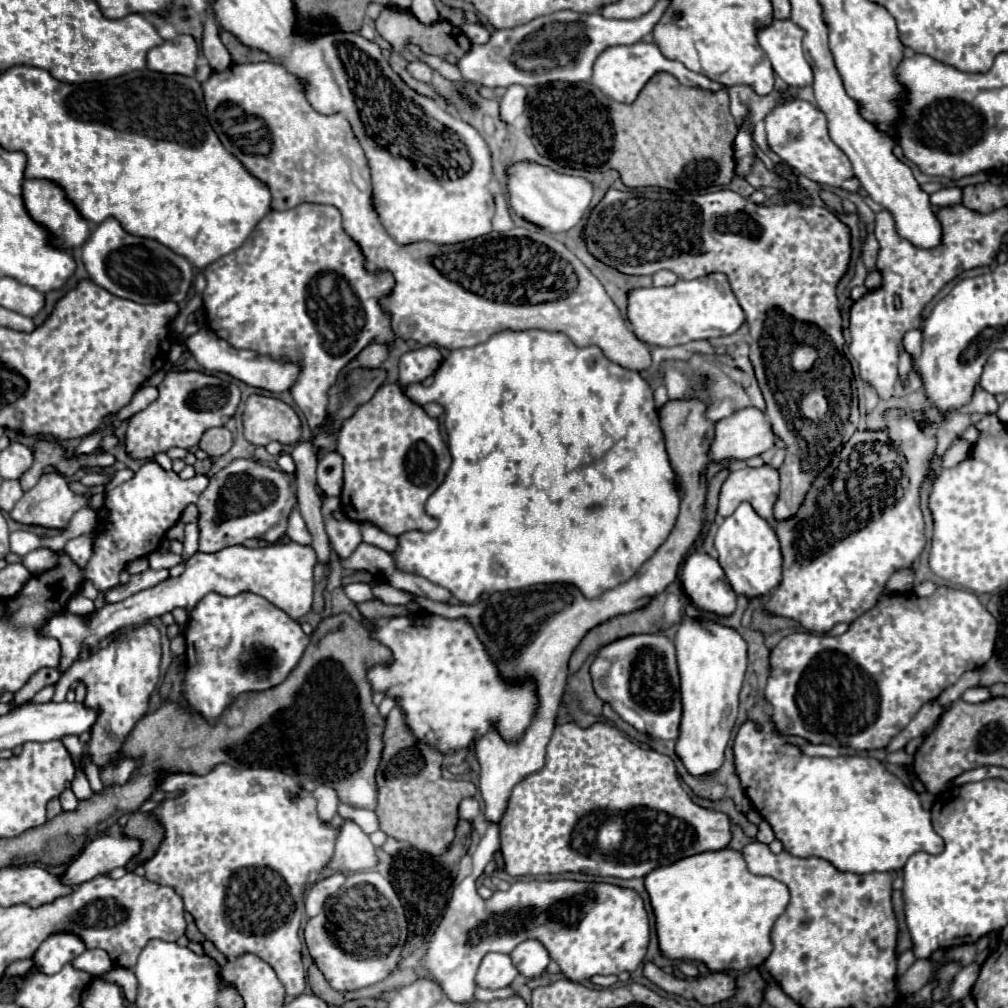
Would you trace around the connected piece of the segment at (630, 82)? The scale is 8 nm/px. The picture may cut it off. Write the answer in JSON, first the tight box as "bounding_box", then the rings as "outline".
{"bounding_box":[591,43,723,103],"outline":[[[633,43],[633,45],[619,45],[619,47],[609,47],[605,49],[597,61],[595,61],[595,67],[593,67],[593,77],[591,81],[605,93],[609,95],[611,99],[615,101],[621,101],[621,103],[633,103],[639,95],[639,91],[645,87],[645,83],[657,73],[657,71],[667,71],[671,75],[675,75],[683,85],[689,85],[689,87],[701,87],[701,89],[711,89],[711,91],[717,91],[721,89],[723,85],[707,79],[705,75],[699,75],[699,73],[693,73],[689,71],[683,63],[679,61],[671,61],[671,59],[665,59],[659,51],[659,47],[655,43]]]}

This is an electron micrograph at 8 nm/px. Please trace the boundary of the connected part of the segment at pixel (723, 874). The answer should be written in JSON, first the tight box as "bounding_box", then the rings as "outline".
{"bounding_box":[645,849,789,971],"outline":[[[719,849],[715,853],[697,853],[695,857],[683,857],[683,861],[675,861],[667,867],[659,867],[659,869],[653,869],[651,873],[645,875],[645,889],[649,893],[649,899],[651,899],[651,907],[653,907],[653,913],[655,913],[655,927],[657,927],[657,941],[659,941],[659,951],[665,959],[671,959],[671,961],[701,961],[705,963],[711,971],[741,971],[741,969],[749,969],[749,967],[759,967],[769,955],[771,955],[771,929],[775,925],[775,921],[779,919],[779,915],[785,911],[787,903],[789,903],[789,889],[787,885],[783,885],[781,881],[773,879],[773,877],[759,877],[759,875],[753,875],[749,869],[747,869],[747,863],[743,859],[743,853],[737,851],[737,849]]]}

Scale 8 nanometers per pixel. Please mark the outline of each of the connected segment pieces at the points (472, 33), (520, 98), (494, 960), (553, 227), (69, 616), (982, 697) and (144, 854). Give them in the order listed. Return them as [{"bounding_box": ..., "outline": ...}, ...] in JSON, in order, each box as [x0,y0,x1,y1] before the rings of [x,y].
[{"bounding_box":[459,23,489,43],"outline":[[[463,23],[459,25],[459,29],[463,29],[463,33],[471,43],[487,43],[489,39],[489,31],[479,23]]]},{"bounding_box":[501,85,525,125],"outline":[[[511,85],[507,87],[507,93],[501,97],[501,121],[511,125],[523,111],[525,111],[525,87],[521,85]]]},{"bounding_box":[477,953,519,989],"outline":[[[487,953],[481,961],[479,973],[477,973],[477,985],[485,989],[499,989],[513,983],[513,979],[519,975],[513,961],[505,953]]]},{"bounding_box":[509,163,593,233],"outline":[[[515,163],[509,167],[509,205],[523,219],[551,231],[561,233],[577,225],[589,209],[593,187],[583,177],[559,175],[547,167],[535,163]]]},{"bounding_box":[39,543,317,673],"outline":[[[275,543],[267,547],[247,549],[243,545],[227,547],[217,553],[203,553],[197,551],[193,557],[183,561],[180,555],[154,552],[148,556],[149,566],[154,570],[170,569],[173,566],[184,563],[185,571],[179,577],[169,577],[167,581],[161,581],[159,585],[139,591],[119,603],[107,603],[101,609],[95,609],[89,615],[75,615],[71,611],[55,613],[51,615],[43,627],[39,629],[39,635],[53,637],[61,645],[61,663],[59,673],[65,673],[81,655],[85,649],[95,649],[105,637],[115,633],[121,627],[129,625],[141,625],[147,623],[153,617],[161,617],[163,613],[183,607],[191,611],[207,593],[219,593],[225,597],[233,597],[239,593],[255,593],[265,597],[269,603],[285,611],[291,619],[301,619],[313,605],[313,565],[317,563],[315,551],[311,547],[299,545],[299,543]]]},{"bounding_box":[963,687,991,703],"outline":[[[973,687],[963,693],[963,701],[967,701],[967,703],[981,703],[981,701],[987,701],[989,697],[991,695],[989,695],[987,687]]]},{"bounding_box":[123,813,163,871],"outline":[[[133,813],[127,821],[127,825],[123,827],[123,835],[125,837],[139,837],[139,841],[143,841],[143,849],[125,865],[127,871],[133,871],[139,863],[145,863],[147,859],[151,859],[157,851],[157,845],[163,839],[163,829],[159,823],[155,823],[149,813]]]}]

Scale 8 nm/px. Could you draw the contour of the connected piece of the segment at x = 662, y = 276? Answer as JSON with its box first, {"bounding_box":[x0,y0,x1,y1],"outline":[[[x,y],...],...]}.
{"bounding_box":[653,271,677,287],"outline":[[[657,271],[655,275],[653,275],[653,285],[655,287],[661,287],[661,285],[673,285],[673,283],[677,283],[677,275],[675,273],[671,273],[671,271]]]}

